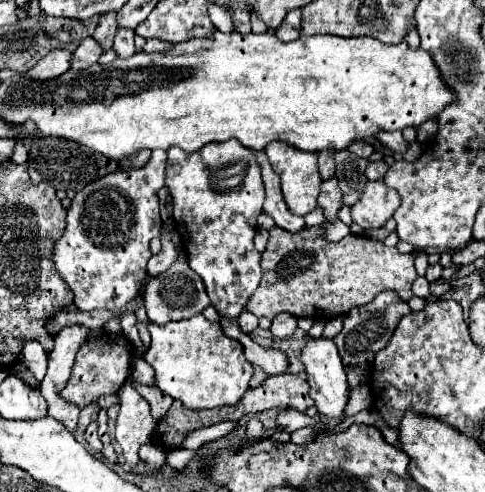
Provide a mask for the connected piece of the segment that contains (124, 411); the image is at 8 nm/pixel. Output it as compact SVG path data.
M125 383L119 391L121 411L117 415L117 431L115 439L123 449L123 457L129 467L139 463L141 445L149 443L157 431L157 421L149 413L149 403L133 389L133 385Z

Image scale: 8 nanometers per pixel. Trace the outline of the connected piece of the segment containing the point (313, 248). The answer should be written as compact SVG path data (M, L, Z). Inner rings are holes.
M273 227L267 243L267 249L261 255L261 269L263 277L257 287L257 291L247 301L245 309L251 311L257 317L273 319L279 313L291 313L295 317L313 317L313 319L331 319L345 315L353 307L361 307L375 299L381 291L395 291L403 301L409 301L413 297L411 285L417 279L413 259L415 253L403 255L395 247L387 247L381 241L373 241L369 237L361 235L347 235L337 243L329 243L323 239L321 227L305 227L297 233L289 233L285 229Z

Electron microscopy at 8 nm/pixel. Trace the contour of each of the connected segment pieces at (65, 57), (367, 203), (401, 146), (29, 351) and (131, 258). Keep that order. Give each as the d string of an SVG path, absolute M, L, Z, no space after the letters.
M53 49L29 71L29 77L41 81L45 81L47 77L57 77L71 69L71 57L73 53L67 49Z
M367 181L365 193L351 207L351 215L361 229L379 229L393 217L399 205L401 197L383 181Z
M379 131L377 133L377 139L391 151L397 151L397 153L403 153L407 149L407 141L403 139L401 133L397 131Z
M27 341L21 353L21 361L33 373L37 383L41 383L45 377L45 369L47 369L47 353L43 351L43 347L37 341Z
M153 151L149 163L141 169L117 171L103 179L85 185L71 201L67 209L67 227L59 241L53 245L53 265L57 275L69 285L75 295L75 305L81 311L91 309L119 309L139 295L143 281L147 279L147 261L151 257L149 241L161 233L159 199L157 191L165 185L167 153Z

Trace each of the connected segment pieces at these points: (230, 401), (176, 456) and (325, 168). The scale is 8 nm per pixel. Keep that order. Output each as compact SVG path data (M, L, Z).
M201 313L185 319L171 321L163 327L147 323L151 345L143 359L155 369L157 387L183 401L187 409L213 409L221 405L235 405L249 389L253 365L245 359L239 341L225 337L219 323L207 321Z
M176 449L167 452L166 460L174 470L182 470L195 455L193 450Z
M325 149L319 153L319 173L321 173L323 181L333 177L333 173L335 173L335 151Z

